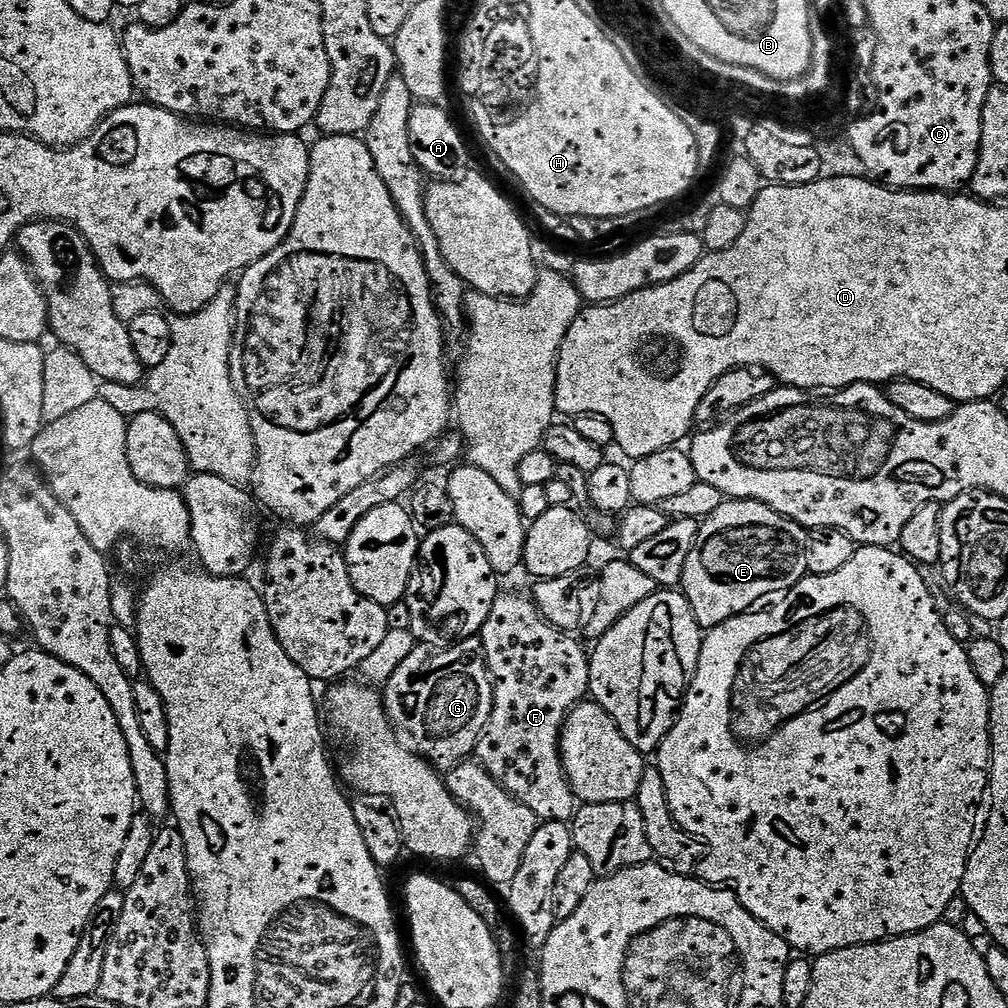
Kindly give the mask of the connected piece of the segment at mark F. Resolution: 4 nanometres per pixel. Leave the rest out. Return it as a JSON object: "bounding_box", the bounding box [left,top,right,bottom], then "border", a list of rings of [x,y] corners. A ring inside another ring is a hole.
{"bounding_box":[474,591,590,822],"border":[[[504,591],[497,595],[478,633],[488,674],[492,678],[492,713],[483,736],[476,743],[474,756],[511,796],[530,806],[540,822],[571,822],[578,807],[576,791],[570,786],[560,757],[560,735],[564,733],[568,715],[589,695],[590,656],[576,638],[573,633],[554,627],[538,610],[531,595]]]}

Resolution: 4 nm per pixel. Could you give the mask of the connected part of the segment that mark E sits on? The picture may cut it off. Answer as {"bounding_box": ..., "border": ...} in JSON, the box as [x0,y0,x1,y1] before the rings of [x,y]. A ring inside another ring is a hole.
{"bounding_box":[682,499,809,629],"border":[[[725,499],[724,504],[718,506],[718,510],[714,510],[714,514],[710,514],[701,523],[694,550],[690,550],[690,558],[686,558],[682,591],[701,629],[717,628],[722,622],[755,609],[759,600],[783,594],[804,579],[808,575],[809,535],[809,529],[778,514],[762,502]]]}

